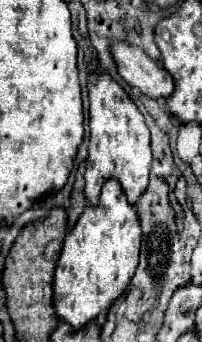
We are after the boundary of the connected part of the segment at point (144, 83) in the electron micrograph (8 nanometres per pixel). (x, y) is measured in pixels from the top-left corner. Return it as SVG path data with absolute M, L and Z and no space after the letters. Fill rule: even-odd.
M115 43L113 57L119 67L119 75L149 99L167 99L175 91L173 77L165 67L149 59L139 47L129 43Z

